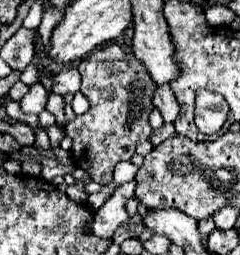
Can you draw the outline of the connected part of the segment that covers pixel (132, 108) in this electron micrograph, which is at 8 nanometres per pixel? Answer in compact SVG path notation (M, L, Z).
M104 44L96 48L78 66L82 74L80 92L88 98L90 110L70 120L64 130L72 138L72 162L82 168L94 182L110 184L114 166L122 160L130 160L140 142L148 140L152 128L148 114L154 108L152 96L156 84L148 76L148 70L136 62L132 48L122 44Z

